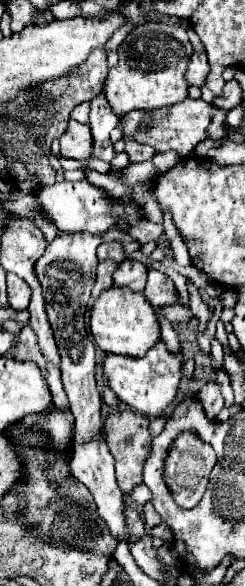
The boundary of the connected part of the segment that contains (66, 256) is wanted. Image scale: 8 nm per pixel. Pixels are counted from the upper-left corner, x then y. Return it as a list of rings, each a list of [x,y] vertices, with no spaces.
[[[77,233],[75,237],[57,235],[35,263],[35,273],[43,287],[45,309],[61,355],[63,387],[71,403],[71,413],[75,417],[71,475],[93,493],[97,513],[107,523],[111,535],[117,539],[127,539],[127,535],[123,535],[123,493],[115,481],[113,457],[109,453],[107,441],[103,439],[101,397],[95,385],[95,347],[85,329],[85,307],[95,285],[95,267],[99,263],[95,249],[99,247],[99,243],[101,237],[87,233]]]

